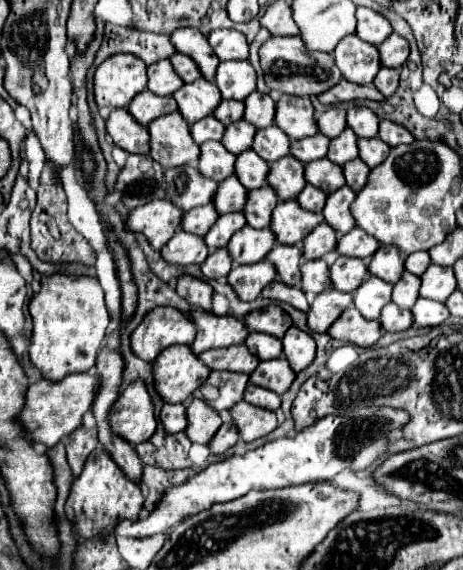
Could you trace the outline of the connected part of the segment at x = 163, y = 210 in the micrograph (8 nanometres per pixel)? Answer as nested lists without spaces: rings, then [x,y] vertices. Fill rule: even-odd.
[[[170,199],[150,201],[128,215],[128,229],[136,233],[144,233],[150,245],[160,251],[174,235],[174,231],[182,225],[184,211],[178,211]]]

